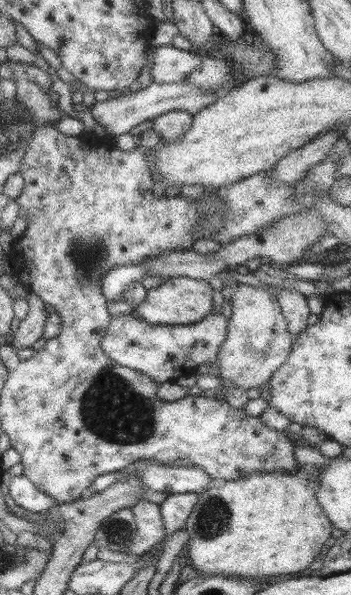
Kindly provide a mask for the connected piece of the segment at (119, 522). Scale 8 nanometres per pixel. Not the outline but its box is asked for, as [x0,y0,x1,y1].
[94,509,136,553]

